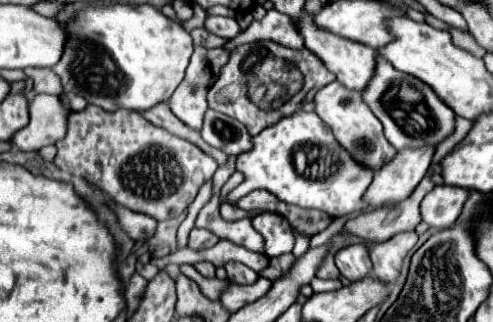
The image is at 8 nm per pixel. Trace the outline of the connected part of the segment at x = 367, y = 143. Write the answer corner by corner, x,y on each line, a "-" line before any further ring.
333,81
315,95
315,111
333,129
337,141
355,157
355,161
359,161
371,169
379,169
391,157
395,157
397,149
391,143
387,143
387,139
383,135
381,121
365,105
359,91
347,89
345,85
339,85
337,81

